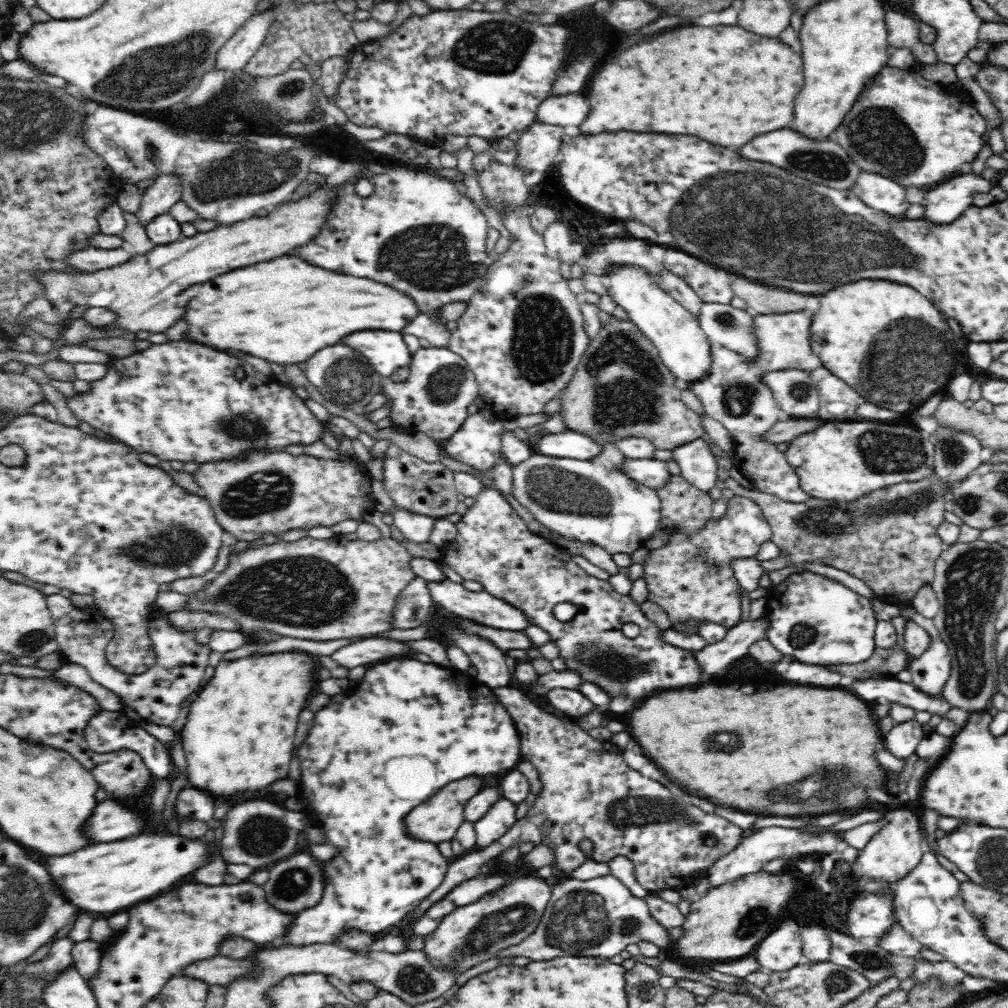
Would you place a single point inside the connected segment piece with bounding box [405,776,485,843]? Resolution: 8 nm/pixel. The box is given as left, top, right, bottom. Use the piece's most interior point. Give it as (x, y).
(437, 820)

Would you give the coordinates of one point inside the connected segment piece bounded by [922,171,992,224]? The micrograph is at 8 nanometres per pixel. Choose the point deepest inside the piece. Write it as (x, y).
(948, 200)

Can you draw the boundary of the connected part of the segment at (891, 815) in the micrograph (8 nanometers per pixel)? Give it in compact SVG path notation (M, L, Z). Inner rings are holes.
M894 809L888 811L885 816L890 823L859 850L857 861L851 866L854 877L881 880L894 886L895 882L905 877L921 861L927 850L923 842L921 820L912 811Z

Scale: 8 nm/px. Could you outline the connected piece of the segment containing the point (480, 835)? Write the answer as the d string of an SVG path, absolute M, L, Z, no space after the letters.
M502 797L494 803L494 806L474 823L477 832L478 846L484 848L496 842L517 821L514 812L516 805L512 801Z

